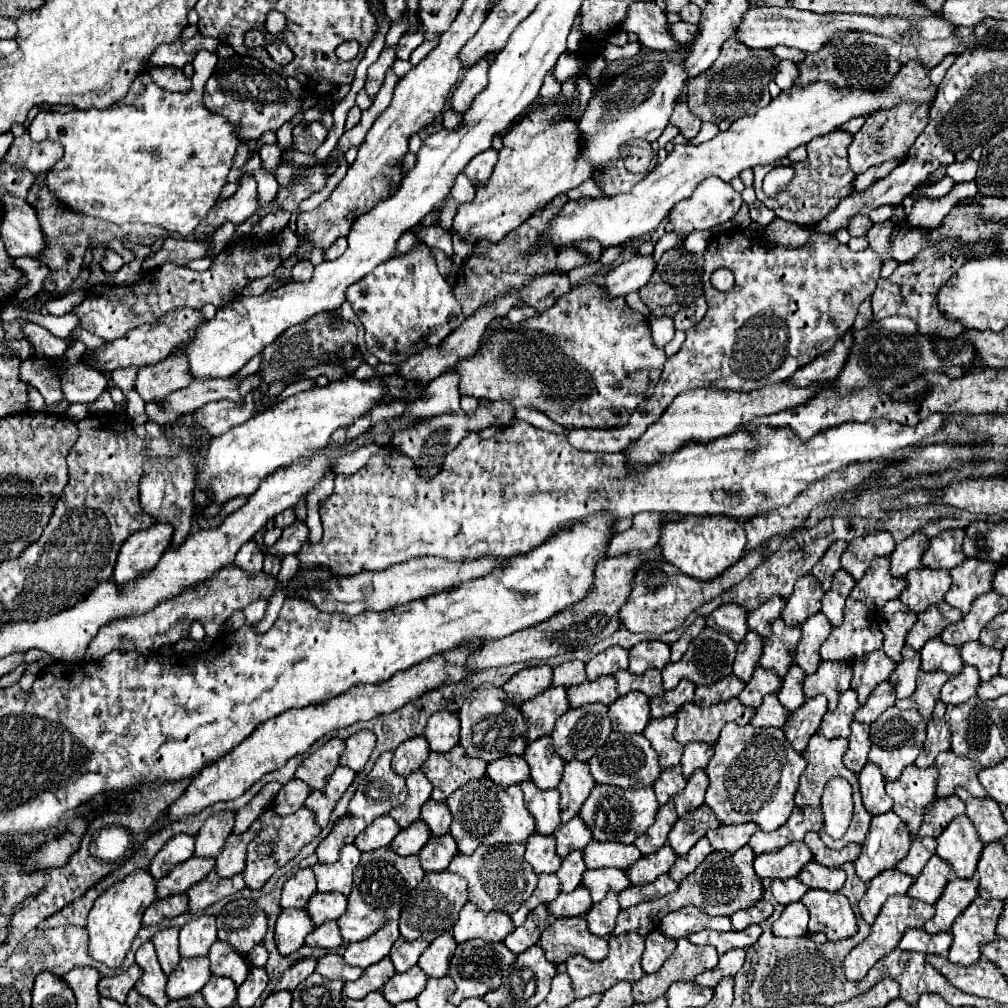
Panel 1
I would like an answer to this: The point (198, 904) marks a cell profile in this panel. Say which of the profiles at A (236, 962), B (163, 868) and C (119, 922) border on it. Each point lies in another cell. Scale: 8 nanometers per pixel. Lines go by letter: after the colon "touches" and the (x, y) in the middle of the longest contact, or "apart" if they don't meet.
A: apart
B: apart
C: apart

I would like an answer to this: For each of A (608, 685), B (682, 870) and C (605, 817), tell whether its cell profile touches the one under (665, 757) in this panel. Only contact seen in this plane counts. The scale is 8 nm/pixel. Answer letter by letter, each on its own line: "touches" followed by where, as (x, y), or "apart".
A: apart
B: apart
C: apart

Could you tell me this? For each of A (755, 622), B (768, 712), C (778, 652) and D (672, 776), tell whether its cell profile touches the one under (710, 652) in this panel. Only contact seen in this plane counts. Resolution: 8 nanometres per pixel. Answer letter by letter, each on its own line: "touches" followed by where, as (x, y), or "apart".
A: apart
B: apart
C: apart
D: apart

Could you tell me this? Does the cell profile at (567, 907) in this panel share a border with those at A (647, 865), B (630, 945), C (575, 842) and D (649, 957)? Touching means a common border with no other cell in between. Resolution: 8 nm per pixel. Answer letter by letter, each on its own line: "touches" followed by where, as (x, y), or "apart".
A: apart
B: apart
C: apart
D: apart

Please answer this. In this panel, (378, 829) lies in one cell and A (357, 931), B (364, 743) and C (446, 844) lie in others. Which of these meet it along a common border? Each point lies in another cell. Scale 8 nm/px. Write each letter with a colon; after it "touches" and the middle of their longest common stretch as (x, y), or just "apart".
A: touches (376, 849)
B: apart
C: apart

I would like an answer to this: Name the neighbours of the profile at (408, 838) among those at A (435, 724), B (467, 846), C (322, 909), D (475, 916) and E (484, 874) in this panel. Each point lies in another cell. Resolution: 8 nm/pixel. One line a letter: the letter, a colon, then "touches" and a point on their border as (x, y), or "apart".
A: apart
B: apart
C: apart
D: apart
E: apart

